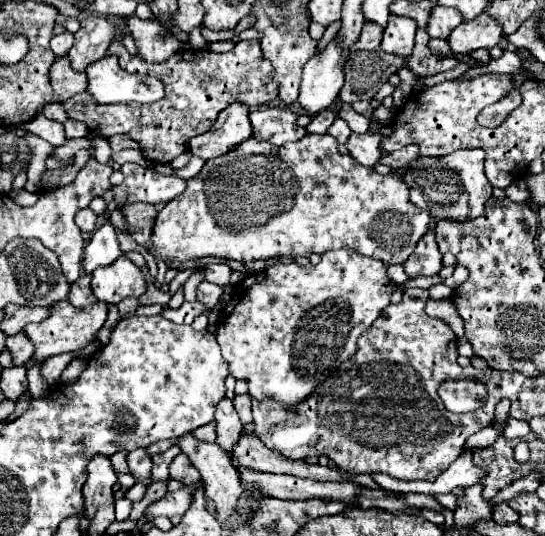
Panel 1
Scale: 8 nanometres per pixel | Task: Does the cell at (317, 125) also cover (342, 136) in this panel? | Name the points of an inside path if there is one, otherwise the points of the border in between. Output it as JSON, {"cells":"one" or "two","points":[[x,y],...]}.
{"cells":"two","points":[[327,134],[328,129],[334,124],[334,121],[338,118]]}

